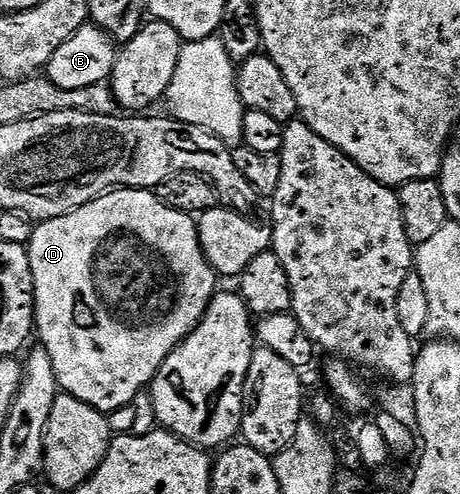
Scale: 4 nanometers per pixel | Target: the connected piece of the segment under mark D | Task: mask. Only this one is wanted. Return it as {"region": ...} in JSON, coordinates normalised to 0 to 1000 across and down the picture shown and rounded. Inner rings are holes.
{"region":[[[257,381],[209,399],[187,417],[135,441],[89,445],[72,460],[70,480],[57,500],[78,597],[74,664],[83,674],[83,688],[87,680],[85,694],[109,717],[109,733],[117,733],[122,775],[146,800],[170,806],[228,838],[246,838],[259,826],[276,828],[289,806],[328,779],[352,733],[361,733],[365,719],[430,660],[474,589],[474,561],[435,496],[420,431],[361,417],[339,399],[337,387],[317,381]]]}

